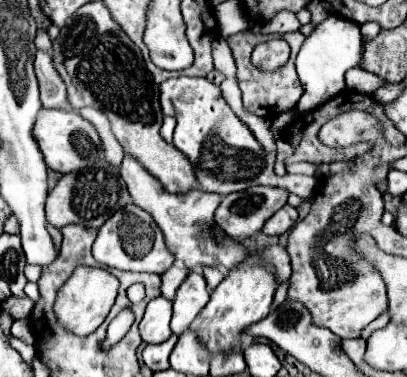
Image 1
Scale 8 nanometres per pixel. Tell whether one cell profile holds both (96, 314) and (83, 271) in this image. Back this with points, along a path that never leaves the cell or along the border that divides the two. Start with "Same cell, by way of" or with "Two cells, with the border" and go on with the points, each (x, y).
Same cell, by way of (96, 303), (81, 294)

